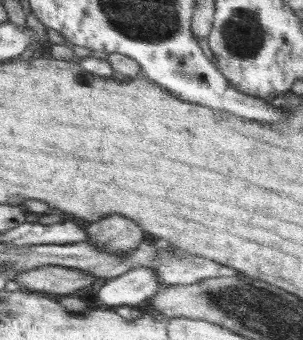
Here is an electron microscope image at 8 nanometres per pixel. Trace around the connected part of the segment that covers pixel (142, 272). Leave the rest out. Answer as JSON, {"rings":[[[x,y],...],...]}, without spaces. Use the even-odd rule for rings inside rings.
{"rings":[[[148,266],[134,268],[114,279],[105,280],[97,294],[98,301],[110,307],[140,305],[161,288],[158,272]]]}

